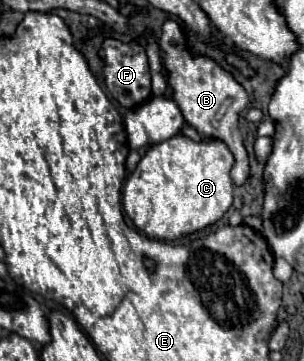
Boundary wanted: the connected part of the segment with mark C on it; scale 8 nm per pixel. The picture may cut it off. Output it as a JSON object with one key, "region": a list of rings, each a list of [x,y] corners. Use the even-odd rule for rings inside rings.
{"region":[[[174,135],[174,137],[154,145],[152,149],[148,149],[148,153],[140,159],[138,167],[128,177],[128,181],[122,189],[124,211],[132,219],[136,229],[146,233],[150,239],[174,241],[184,235],[196,233],[196,231],[220,221],[222,215],[230,209],[232,187],[234,187],[232,179],[230,179],[232,167],[234,167],[234,155],[218,139],[204,139],[204,141],[196,143],[184,135]]]}

